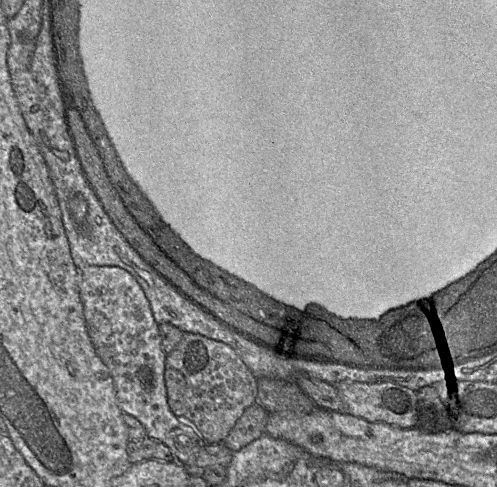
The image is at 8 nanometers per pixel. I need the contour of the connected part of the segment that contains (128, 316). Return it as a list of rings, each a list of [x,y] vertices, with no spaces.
[[[86,266],[78,270],[78,288],[88,335],[97,355],[112,376],[119,408],[143,425],[147,437],[166,445],[176,462],[187,464],[207,443],[191,425],[176,417],[168,405],[164,380],[166,353],[161,346],[159,325],[141,286],[121,267]]]

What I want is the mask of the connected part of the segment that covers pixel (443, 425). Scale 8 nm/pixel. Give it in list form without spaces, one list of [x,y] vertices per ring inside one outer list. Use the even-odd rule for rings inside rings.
[[[431,385],[422,387],[415,392],[417,396],[417,428],[427,433],[439,433],[454,429],[452,421]]]

